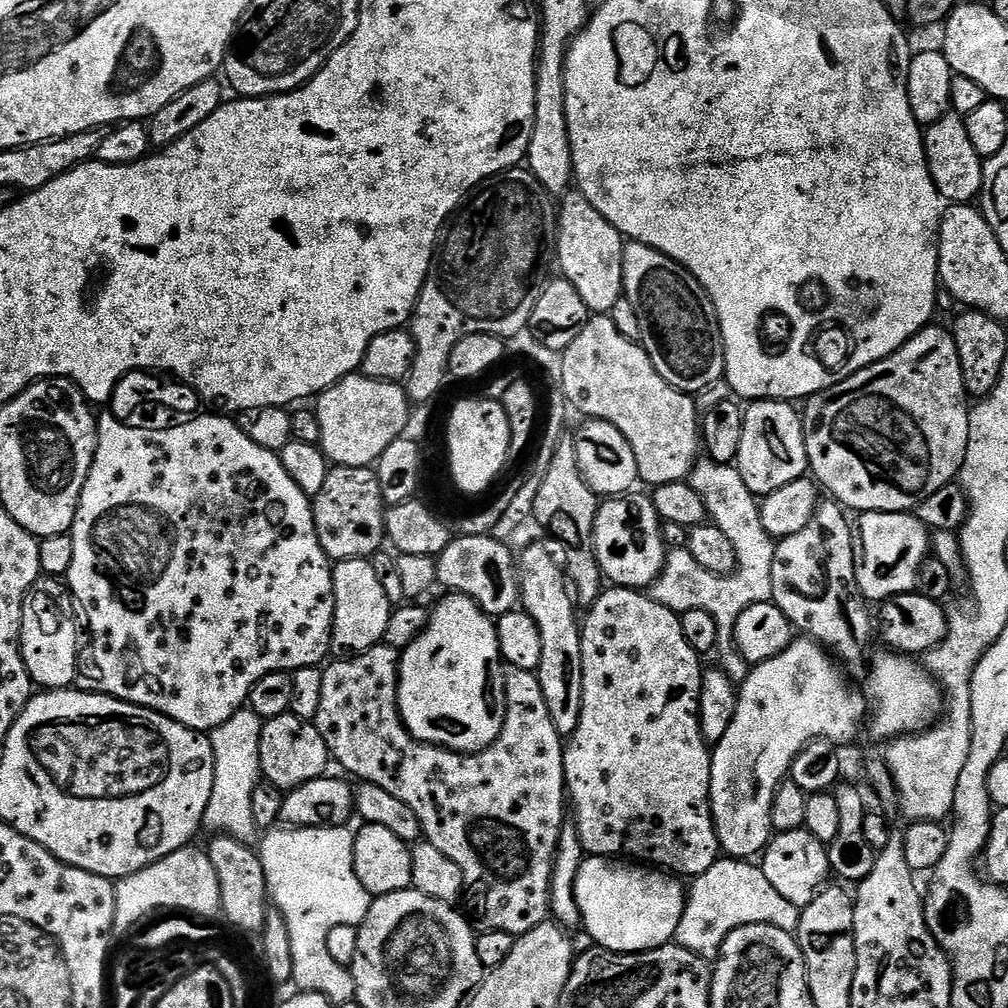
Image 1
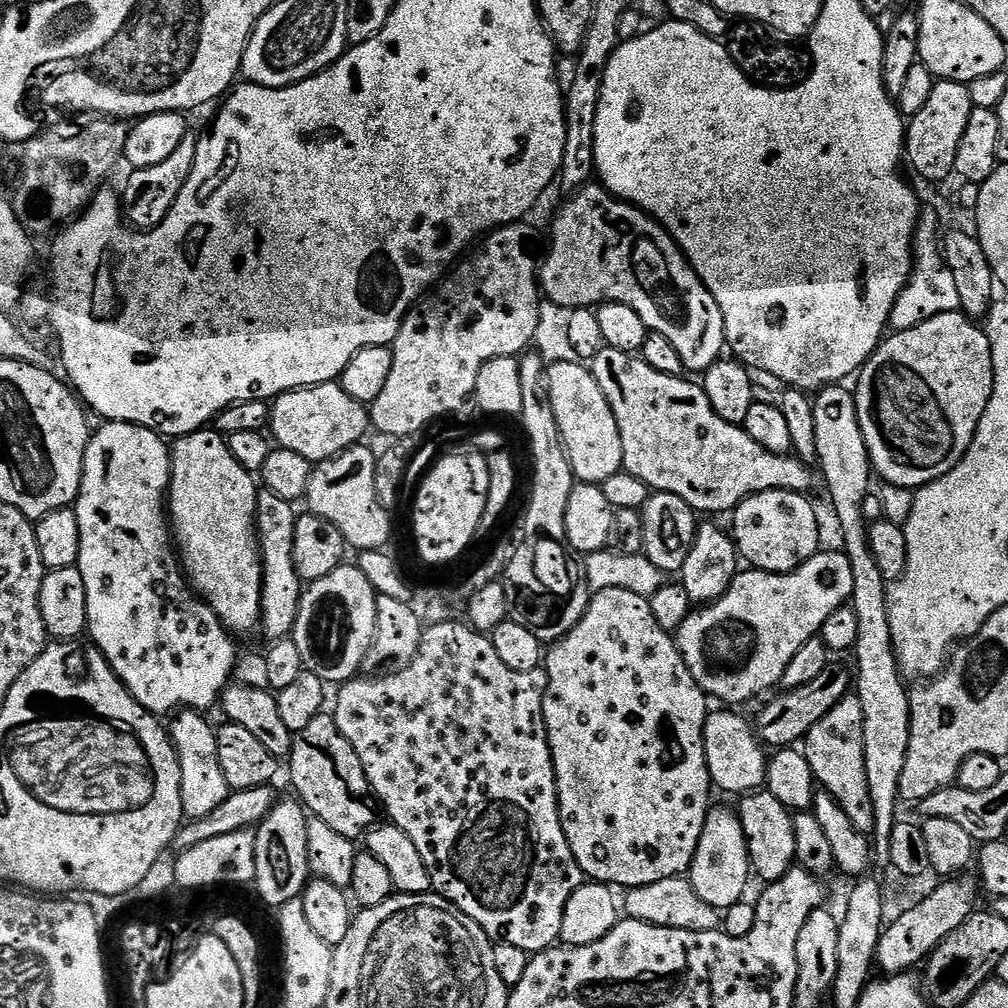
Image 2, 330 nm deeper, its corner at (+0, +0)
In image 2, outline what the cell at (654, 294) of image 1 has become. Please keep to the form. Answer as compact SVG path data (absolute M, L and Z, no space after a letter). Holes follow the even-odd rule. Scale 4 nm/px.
M589 183L569 200L572 201L557 214L552 224L552 245L548 248L548 257L545 260L543 257L538 268L546 299L569 310L595 309L602 304L626 306L646 322L649 332L662 334L670 341L689 373L707 372L726 352L722 310L718 310L718 302L714 302L710 290L701 282L700 275L692 269L671 234L641 208L616 199L599 183Z

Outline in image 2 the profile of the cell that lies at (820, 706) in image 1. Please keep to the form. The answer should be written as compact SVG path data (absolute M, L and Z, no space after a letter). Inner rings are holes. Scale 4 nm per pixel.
M713 807L709 811L698 850L692 859L690 879L698 898L717 910L726 910L745 899L748 876L753 875L752 864L748 861L748 843L739 815L728 808Z

